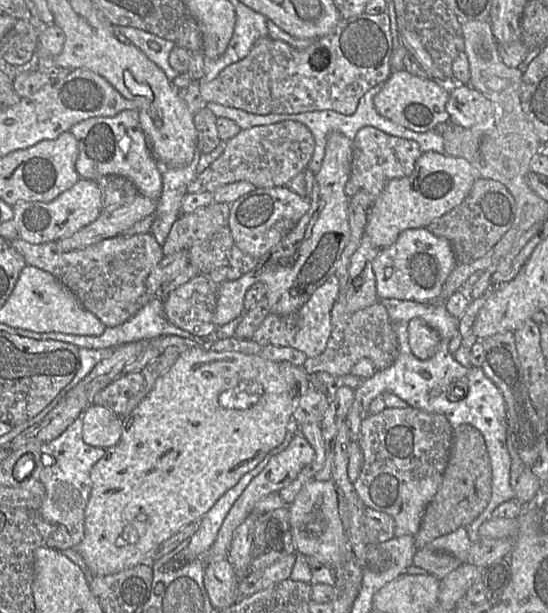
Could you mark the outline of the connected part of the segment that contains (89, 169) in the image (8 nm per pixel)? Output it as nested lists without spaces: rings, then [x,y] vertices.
[[[126,109],[112,117],[91,117],[72,126],[79,154],[75,169],[80,179],[96,180],[104,175],[120,175],[129,179],[138,193],[158,201],[163,188],[162,167],[151,154],[139,124],[139,111]]]

